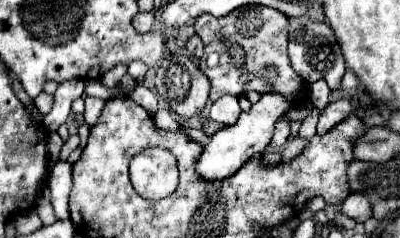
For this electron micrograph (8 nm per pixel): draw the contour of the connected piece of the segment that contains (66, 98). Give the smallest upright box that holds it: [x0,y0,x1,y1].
[44,78,86,132]

